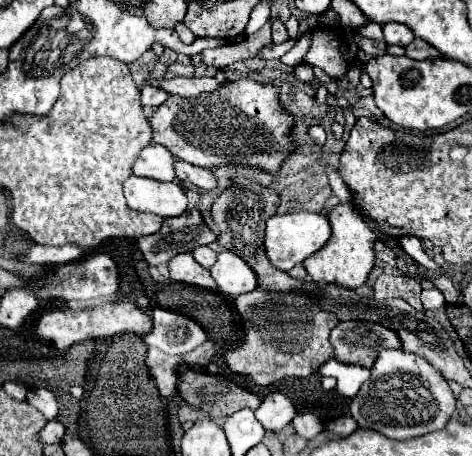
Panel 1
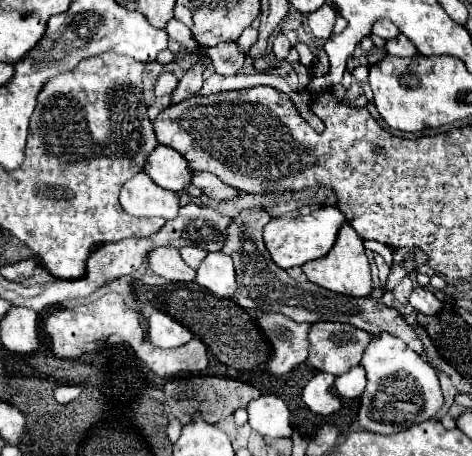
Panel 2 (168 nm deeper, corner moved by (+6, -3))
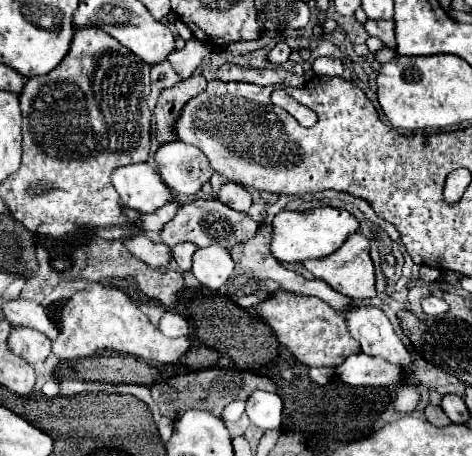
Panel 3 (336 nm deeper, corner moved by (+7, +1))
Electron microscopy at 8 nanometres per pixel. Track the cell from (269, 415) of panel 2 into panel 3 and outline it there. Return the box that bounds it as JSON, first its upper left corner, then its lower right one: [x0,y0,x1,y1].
[245,392,283,430]

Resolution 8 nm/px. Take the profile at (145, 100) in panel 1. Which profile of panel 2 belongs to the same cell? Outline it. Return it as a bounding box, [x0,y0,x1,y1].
[154,70,178,96]

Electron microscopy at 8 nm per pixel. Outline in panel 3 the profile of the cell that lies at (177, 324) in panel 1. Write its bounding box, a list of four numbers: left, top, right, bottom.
[159,310,189,338]

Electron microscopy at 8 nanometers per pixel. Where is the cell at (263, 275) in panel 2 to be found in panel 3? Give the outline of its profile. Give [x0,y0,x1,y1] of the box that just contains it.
[219,212,357,312]

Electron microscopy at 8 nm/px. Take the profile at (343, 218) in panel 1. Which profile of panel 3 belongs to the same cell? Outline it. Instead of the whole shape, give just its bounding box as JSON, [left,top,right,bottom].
[303,232,375,300]

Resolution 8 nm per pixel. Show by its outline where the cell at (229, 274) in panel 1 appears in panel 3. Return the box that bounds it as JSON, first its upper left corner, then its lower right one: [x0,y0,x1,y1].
[191,246,233,290]

